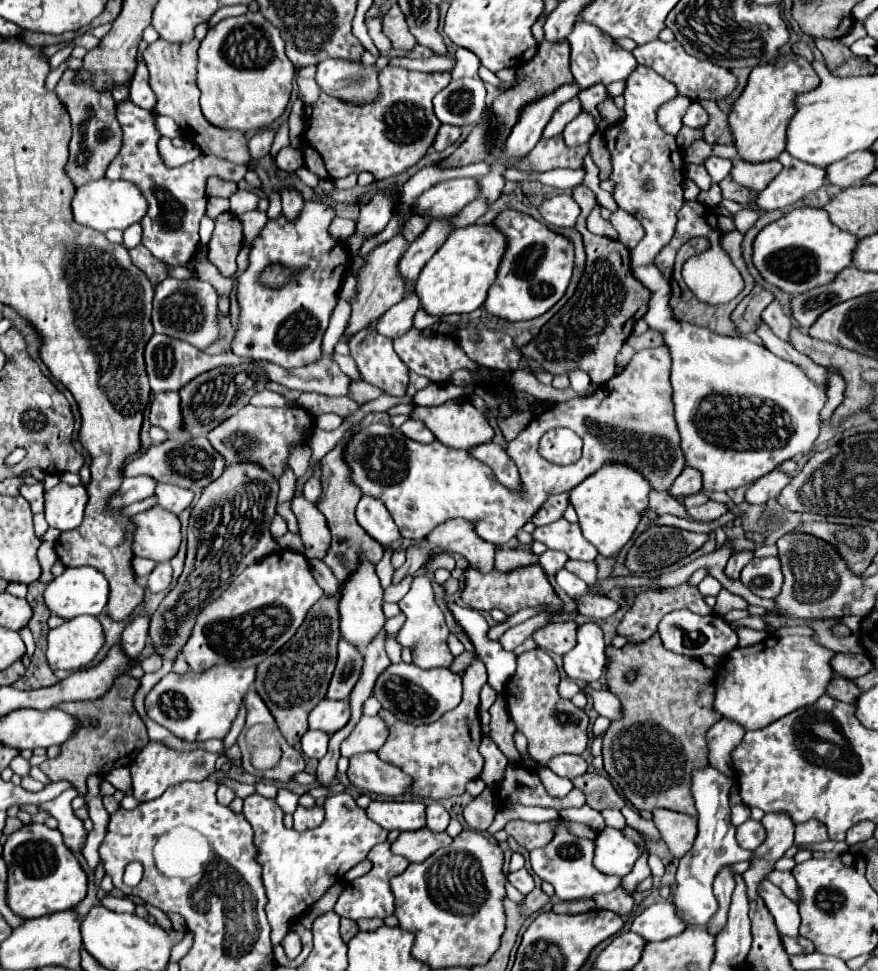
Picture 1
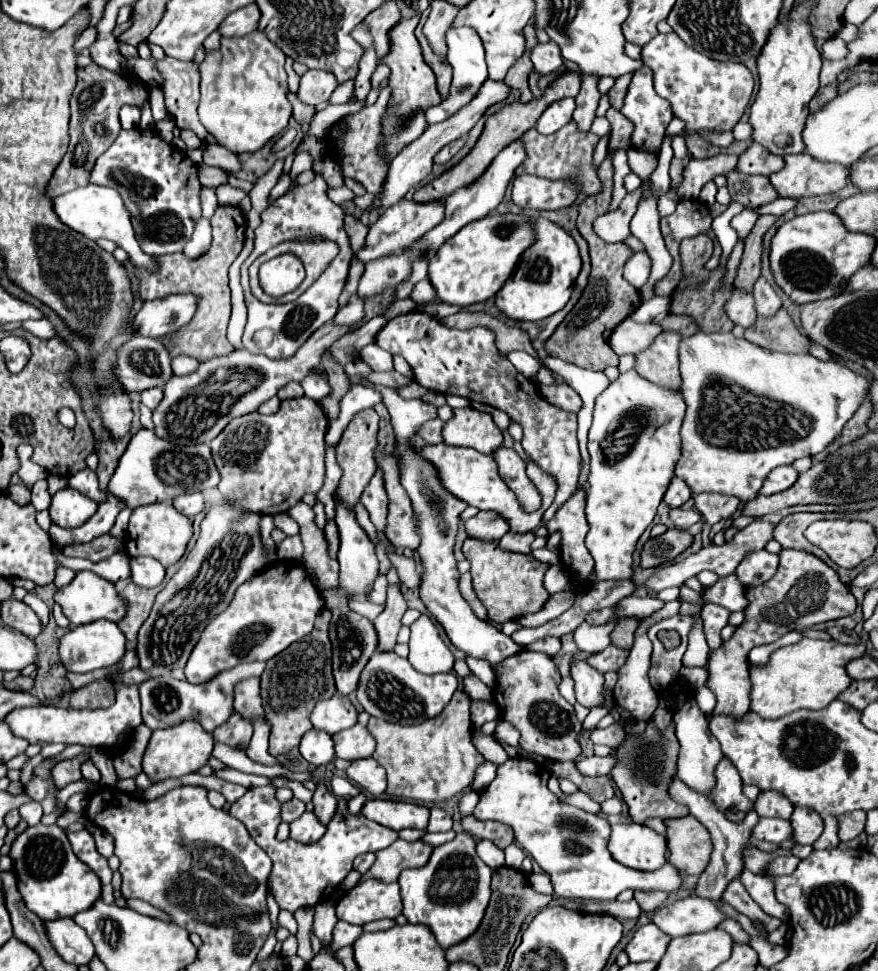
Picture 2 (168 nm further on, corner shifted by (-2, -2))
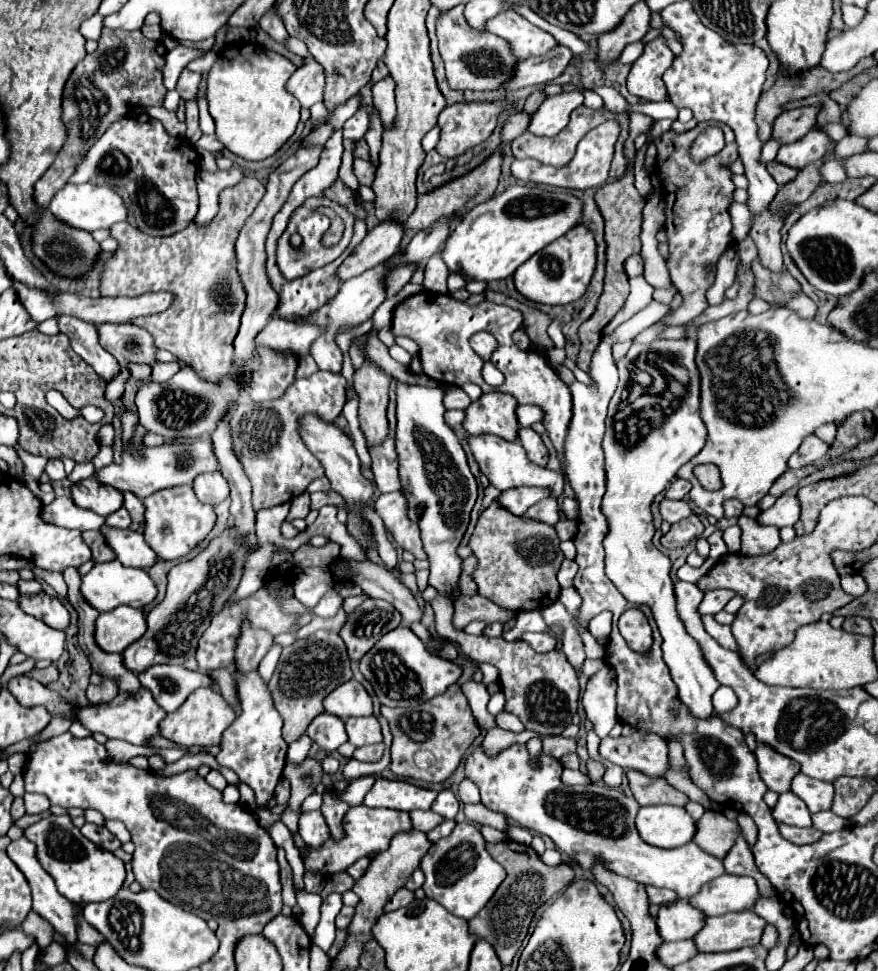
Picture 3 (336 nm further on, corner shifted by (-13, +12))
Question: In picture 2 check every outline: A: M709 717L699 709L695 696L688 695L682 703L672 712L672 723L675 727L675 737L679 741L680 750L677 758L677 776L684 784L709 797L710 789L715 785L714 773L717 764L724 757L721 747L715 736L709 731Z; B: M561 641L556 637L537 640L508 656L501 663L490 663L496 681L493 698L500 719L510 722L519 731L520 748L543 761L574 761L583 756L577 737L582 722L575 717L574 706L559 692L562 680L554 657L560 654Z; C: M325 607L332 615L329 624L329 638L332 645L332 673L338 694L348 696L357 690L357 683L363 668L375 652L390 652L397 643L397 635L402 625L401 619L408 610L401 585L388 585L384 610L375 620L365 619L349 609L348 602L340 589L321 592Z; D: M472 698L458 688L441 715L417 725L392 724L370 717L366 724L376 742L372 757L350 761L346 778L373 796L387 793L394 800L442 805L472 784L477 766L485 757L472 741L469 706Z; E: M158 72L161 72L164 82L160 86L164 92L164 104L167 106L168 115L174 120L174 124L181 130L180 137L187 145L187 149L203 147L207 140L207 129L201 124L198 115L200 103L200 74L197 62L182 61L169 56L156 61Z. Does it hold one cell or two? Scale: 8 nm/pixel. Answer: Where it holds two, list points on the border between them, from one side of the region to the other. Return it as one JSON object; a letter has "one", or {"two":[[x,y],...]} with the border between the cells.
{"A":"one","B":{"two":[[524,648],[541,651],[553,657]]},"C":{"two":[[372,620],[377,634],[378,650]]},"D":{"two":[[372,756],[384,770],[386,780],[385,792]]},"E":{"two":[[181,130],[184,128],[191,129],[204,142]]}}

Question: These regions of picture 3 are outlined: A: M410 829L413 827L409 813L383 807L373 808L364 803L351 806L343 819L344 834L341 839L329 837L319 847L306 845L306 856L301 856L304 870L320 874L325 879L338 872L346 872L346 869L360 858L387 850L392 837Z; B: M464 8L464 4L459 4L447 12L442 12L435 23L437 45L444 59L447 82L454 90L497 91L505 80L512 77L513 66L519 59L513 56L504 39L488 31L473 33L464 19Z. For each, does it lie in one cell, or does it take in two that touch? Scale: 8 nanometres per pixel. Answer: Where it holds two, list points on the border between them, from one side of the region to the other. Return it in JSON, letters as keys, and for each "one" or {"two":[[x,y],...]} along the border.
{"A":"one","B":"one"}

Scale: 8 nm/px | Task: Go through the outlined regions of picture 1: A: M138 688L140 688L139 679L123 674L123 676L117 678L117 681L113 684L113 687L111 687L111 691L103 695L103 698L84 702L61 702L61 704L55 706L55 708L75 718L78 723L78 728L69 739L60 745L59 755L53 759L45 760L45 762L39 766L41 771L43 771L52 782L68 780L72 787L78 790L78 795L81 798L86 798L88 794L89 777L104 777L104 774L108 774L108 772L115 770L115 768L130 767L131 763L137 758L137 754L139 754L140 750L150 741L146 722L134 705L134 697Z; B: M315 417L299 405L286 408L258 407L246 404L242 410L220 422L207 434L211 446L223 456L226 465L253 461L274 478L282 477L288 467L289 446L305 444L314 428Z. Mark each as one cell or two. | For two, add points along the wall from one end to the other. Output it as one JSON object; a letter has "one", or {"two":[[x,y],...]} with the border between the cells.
{"A":"one","B":"one"}

